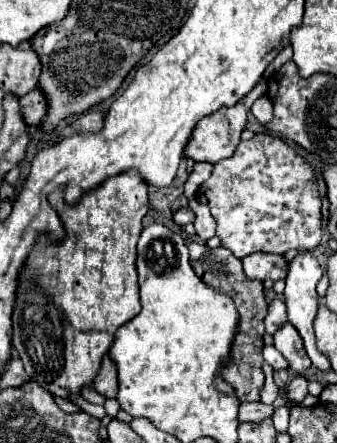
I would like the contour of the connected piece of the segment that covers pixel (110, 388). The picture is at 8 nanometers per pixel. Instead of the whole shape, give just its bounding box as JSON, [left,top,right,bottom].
[91,356,117,398]

